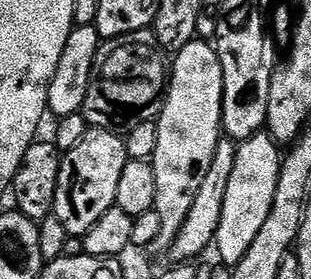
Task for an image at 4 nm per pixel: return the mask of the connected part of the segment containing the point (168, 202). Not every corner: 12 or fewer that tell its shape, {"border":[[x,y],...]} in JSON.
{"border":[[199,37],[170,63],[151,157],[171,252],[222,138],[224,78]]}

